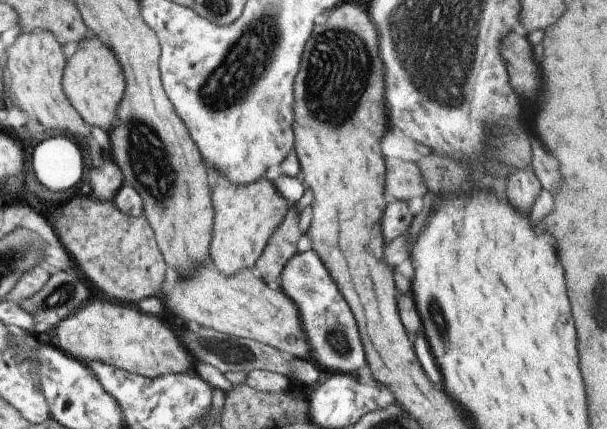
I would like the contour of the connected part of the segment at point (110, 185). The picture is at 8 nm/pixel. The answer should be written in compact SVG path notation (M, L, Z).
M112 154L102 157L104 162L92 168L89 172L88 185L91 188L89 193L92 198L110 202L114 200L116 192L125 183L122 170L114 161Z

